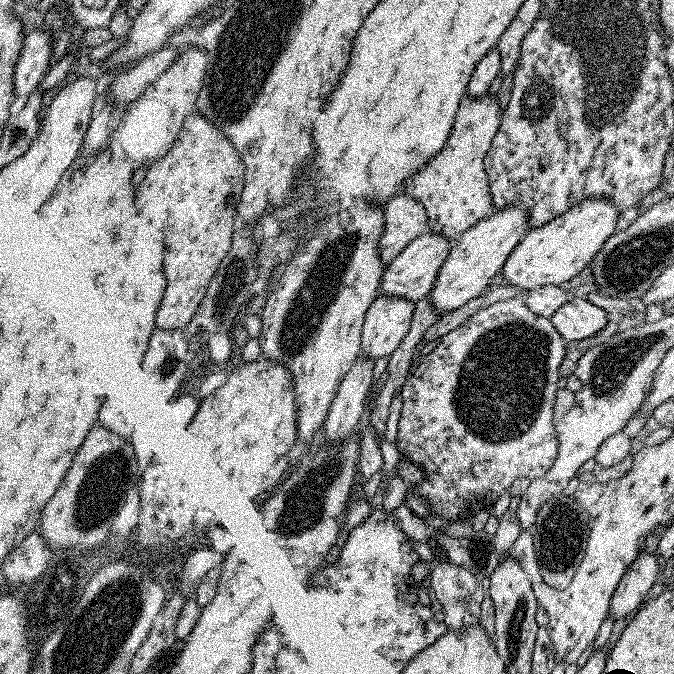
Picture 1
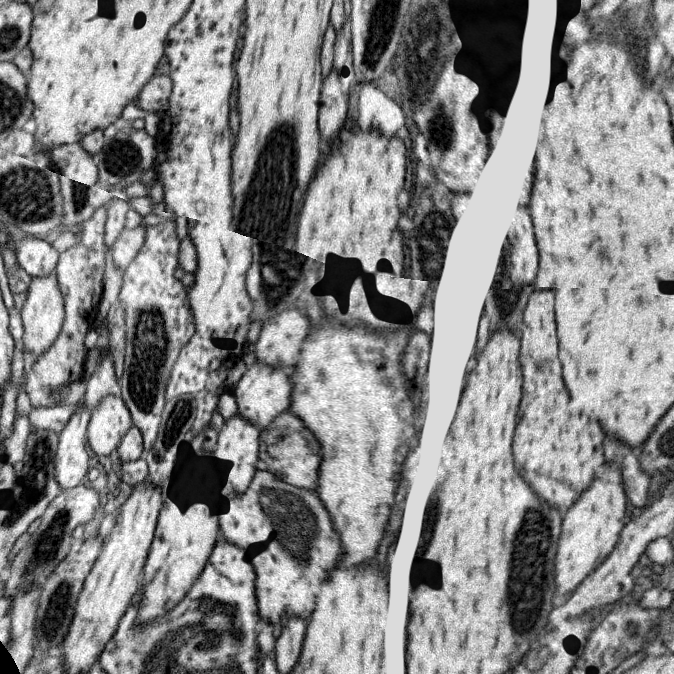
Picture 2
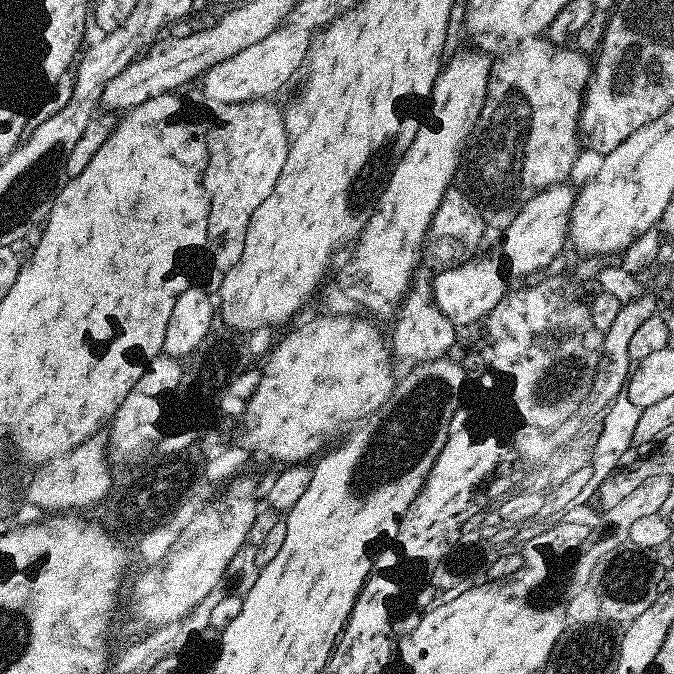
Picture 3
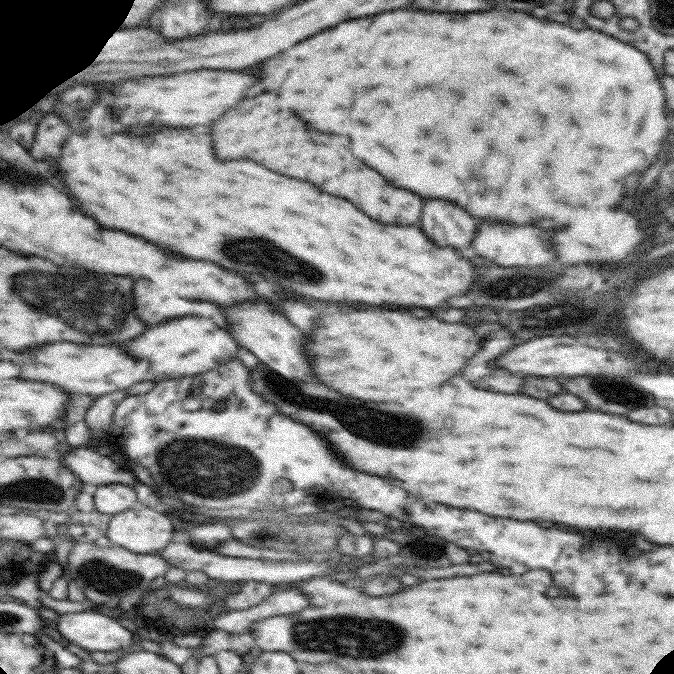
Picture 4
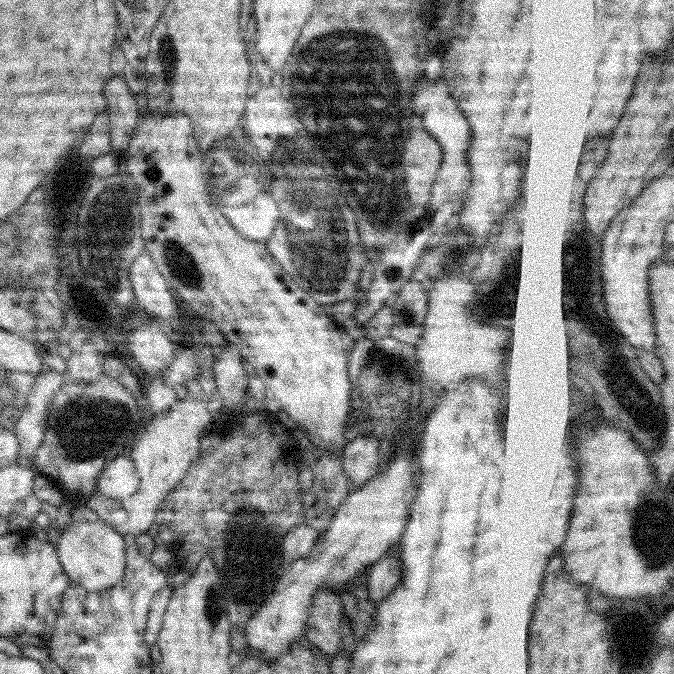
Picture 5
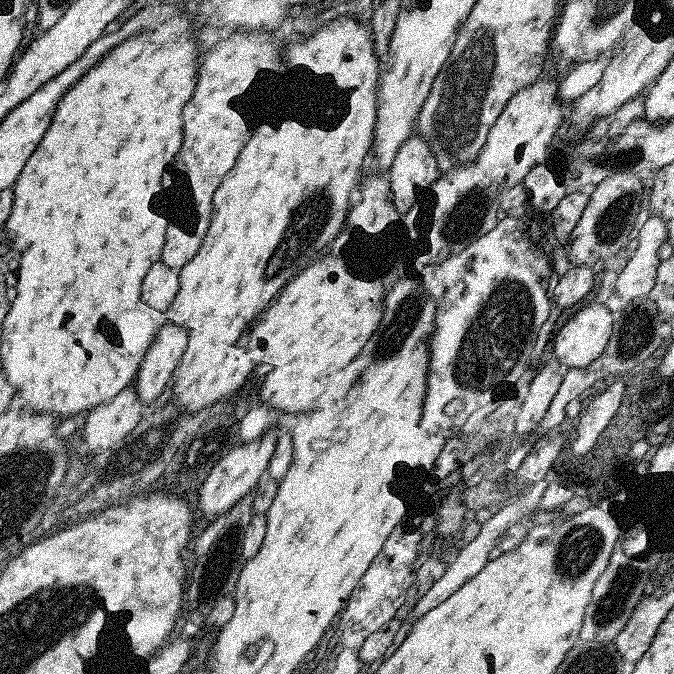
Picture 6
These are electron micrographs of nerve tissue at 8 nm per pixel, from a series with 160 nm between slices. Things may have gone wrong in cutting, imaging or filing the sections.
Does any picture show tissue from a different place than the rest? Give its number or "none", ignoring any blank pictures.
5

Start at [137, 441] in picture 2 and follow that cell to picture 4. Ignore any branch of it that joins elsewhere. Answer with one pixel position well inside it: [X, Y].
[111, 498]

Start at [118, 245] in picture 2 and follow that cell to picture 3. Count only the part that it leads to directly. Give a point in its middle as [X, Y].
[518, 509]

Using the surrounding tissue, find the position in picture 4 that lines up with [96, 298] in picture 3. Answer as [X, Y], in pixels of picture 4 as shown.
[534, 117]

